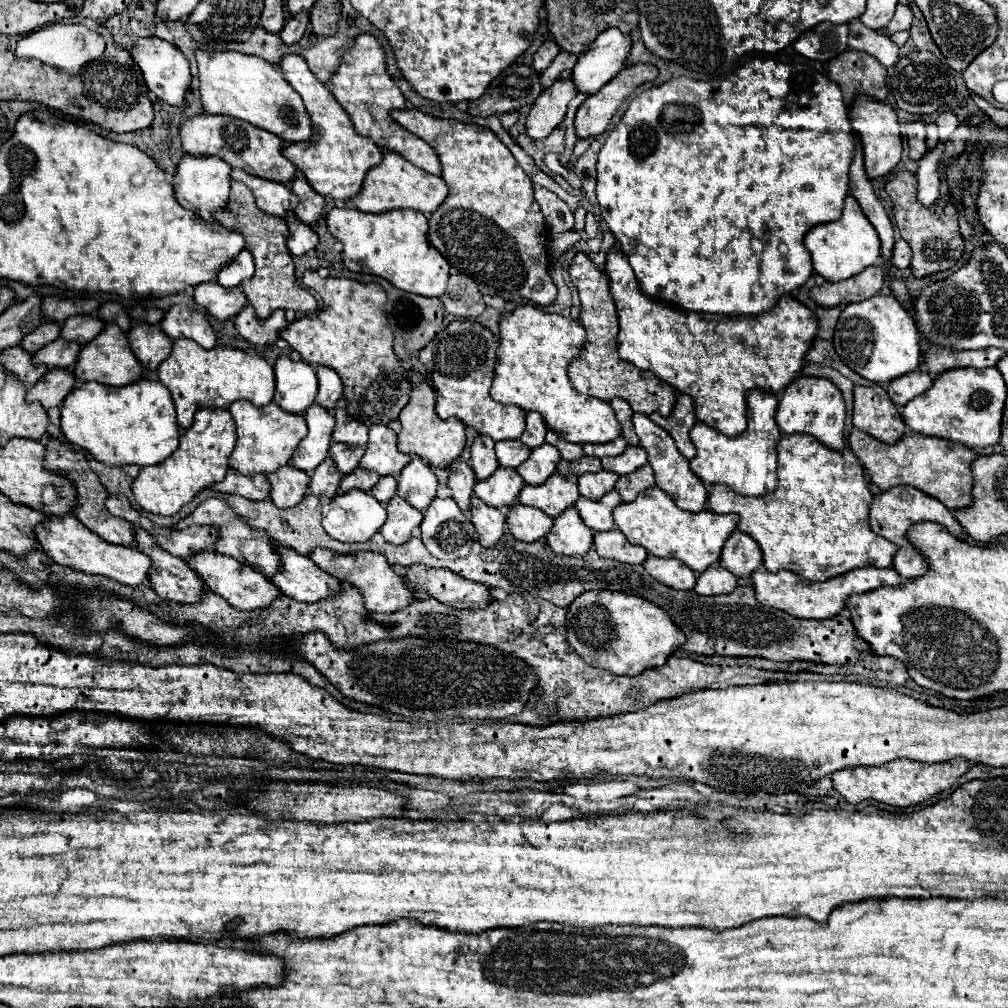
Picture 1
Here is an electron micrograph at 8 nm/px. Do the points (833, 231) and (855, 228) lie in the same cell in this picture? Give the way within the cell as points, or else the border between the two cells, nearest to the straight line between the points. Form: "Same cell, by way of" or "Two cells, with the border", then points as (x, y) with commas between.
Same cell, by way of (844, 233)

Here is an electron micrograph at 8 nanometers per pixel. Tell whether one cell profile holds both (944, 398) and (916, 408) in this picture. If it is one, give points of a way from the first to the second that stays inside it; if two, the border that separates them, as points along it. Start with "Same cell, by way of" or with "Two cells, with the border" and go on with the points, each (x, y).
Same cell, by way of (923, 410)

